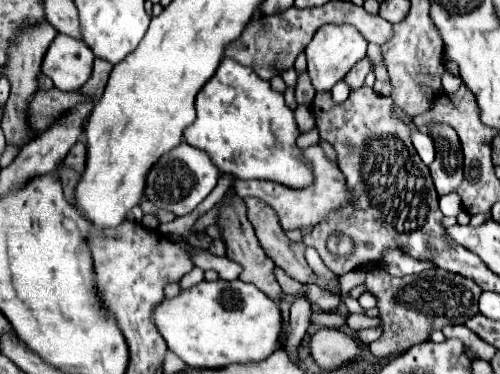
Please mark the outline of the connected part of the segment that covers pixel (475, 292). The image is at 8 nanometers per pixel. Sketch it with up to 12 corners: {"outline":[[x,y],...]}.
{"outline":[[440,268],[402,278],[368,272],[384,336],[378,358],[466,324],[482,294]]}

